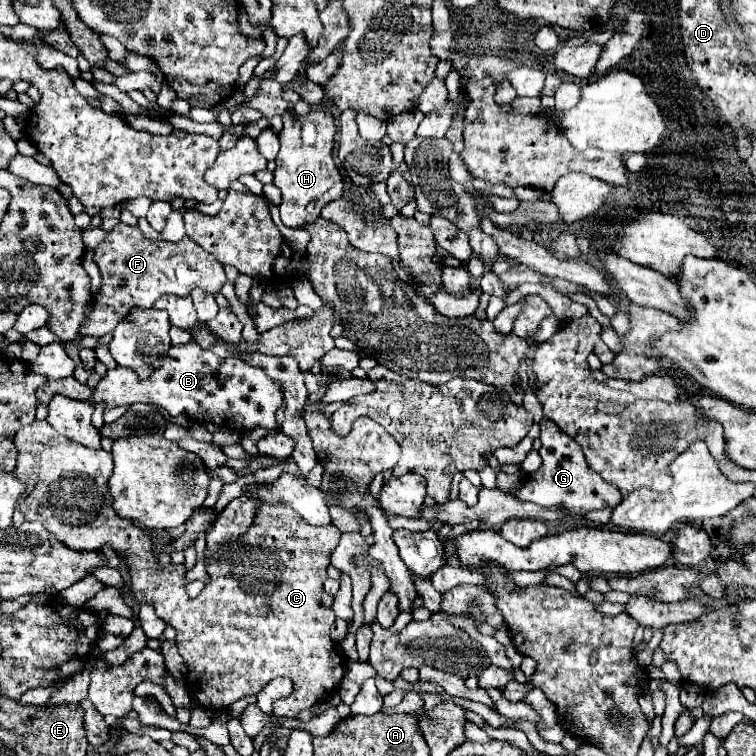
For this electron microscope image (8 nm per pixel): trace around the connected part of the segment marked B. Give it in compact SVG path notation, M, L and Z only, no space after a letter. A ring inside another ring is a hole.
M195 341L173 345L167 351L163 367L149 379L139 379L131 369L115 367L107 371L107 377L101 379L93 391L93 403L105 403L107 409L151 401L173 417L183 413L195 417L199 423L213 423L219 427L225 423L235 431L253 431L255 427L275 431L275 411L281 407L281 397L281 383L271 379L261 367L253 367L237 357L221 359L215 353L201 349Z

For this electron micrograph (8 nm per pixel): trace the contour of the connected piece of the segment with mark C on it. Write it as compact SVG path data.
M35 421L21 427L15 435L15 447L19 449L15 475L27 487L16 507L23 511L27 521L43 523L51 535L71 549L97 551L103 543L111 543L111 547L125 557L135 599L139 603L153 603L157 617L175 627L175 645L189 669L185 685L199 705L209 711L223 711L247 695L257 695L271 679L287 675L293 679L295 689L289 697L275 701L269 715L275 721L283 717L295 719L301 711L313 707L323 695L331 693L341 683L345 675L345 659L339 655L337 645L331 639L335 613L319 603L323 581L327 579L329 553L335 549L335 543L339 543L341 535L341 531L335 531L335 525L329 523L323 527L313 527L285 505L259 507L253 525L241 539L231 543L231 547L221 549L219 559L205 559L209 581L197 599L189 599L185 591L185 567L159 567L147 531L135 527L129 519L121 519L113 511L107 487L113 471L111 453L103 449L89 449L67 437L61 437L47 421Z

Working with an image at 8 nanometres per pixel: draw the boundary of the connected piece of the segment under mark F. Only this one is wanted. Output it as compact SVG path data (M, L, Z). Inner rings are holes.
M117 223L93 251L93 259L101 271L101 287L91 297L91 315L87 323L79 327L79 335L103 337L111 333L125 315L133 309L151 309L153 303L163 295L189 295L193 289L219 293L227 283L223 265L215 255L207 255L193 239L183 237L177 243L171 241L149 241L137 227Z

